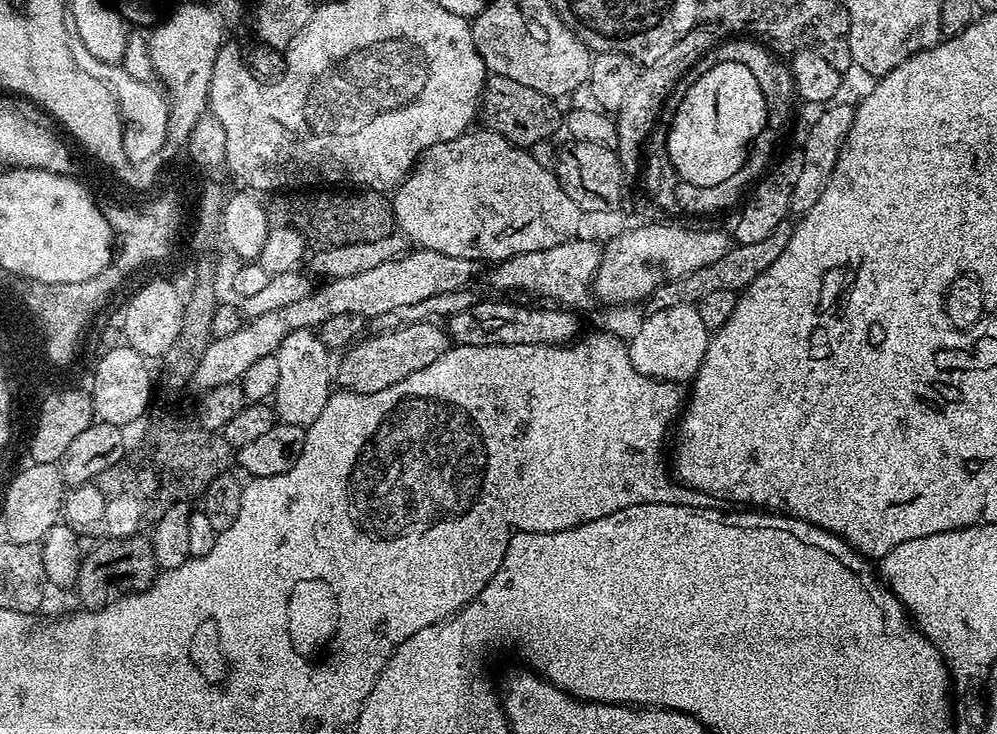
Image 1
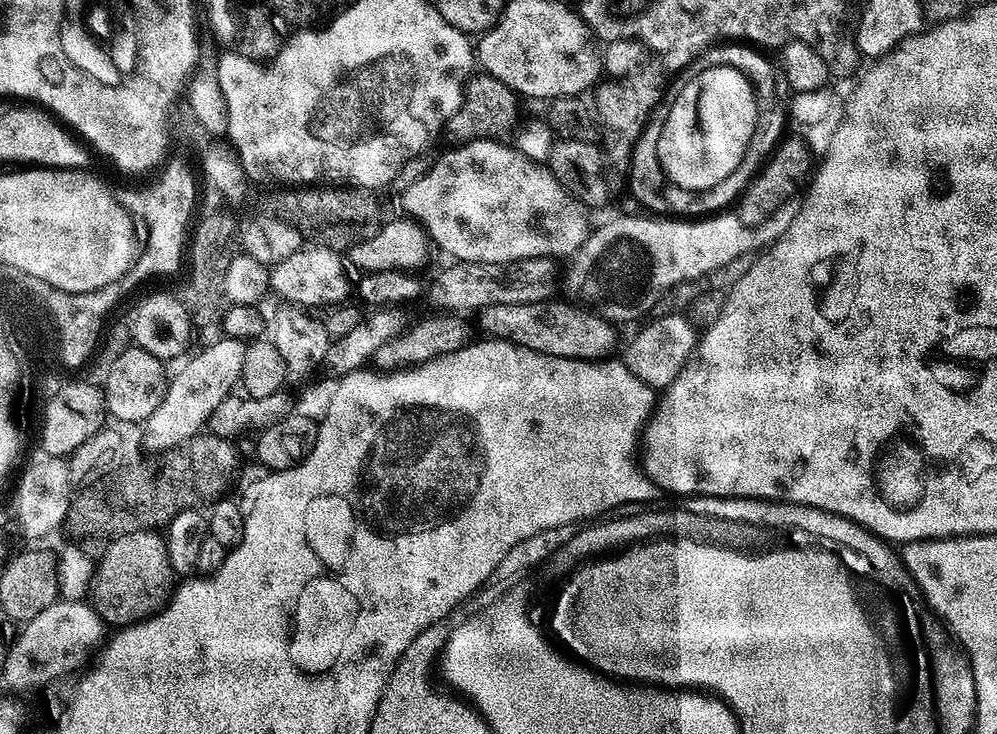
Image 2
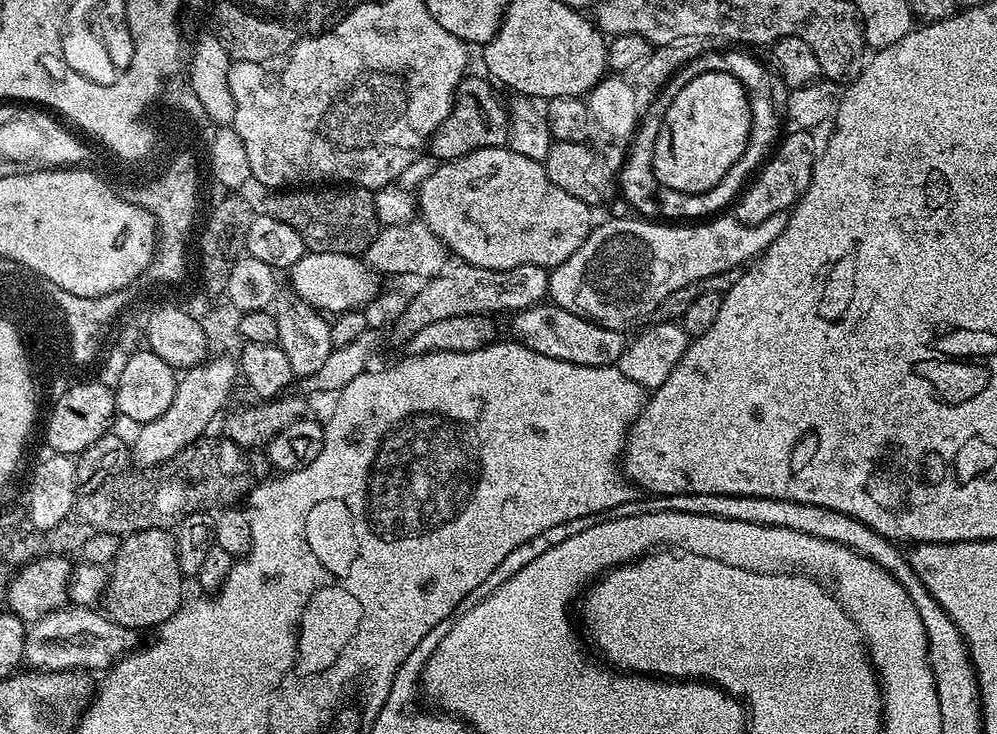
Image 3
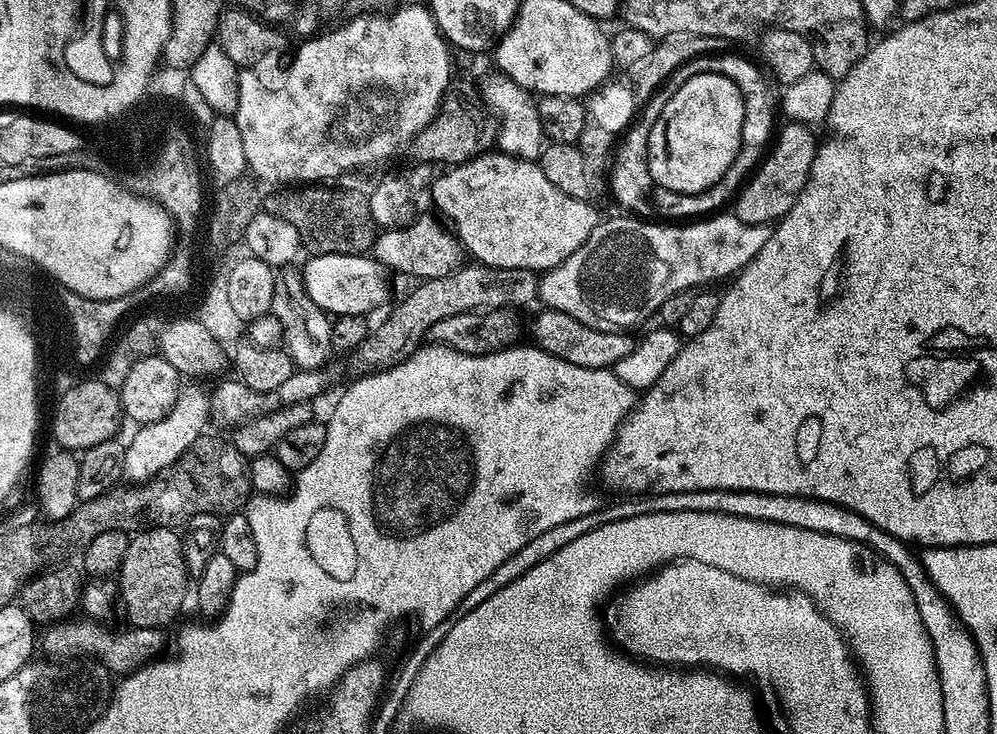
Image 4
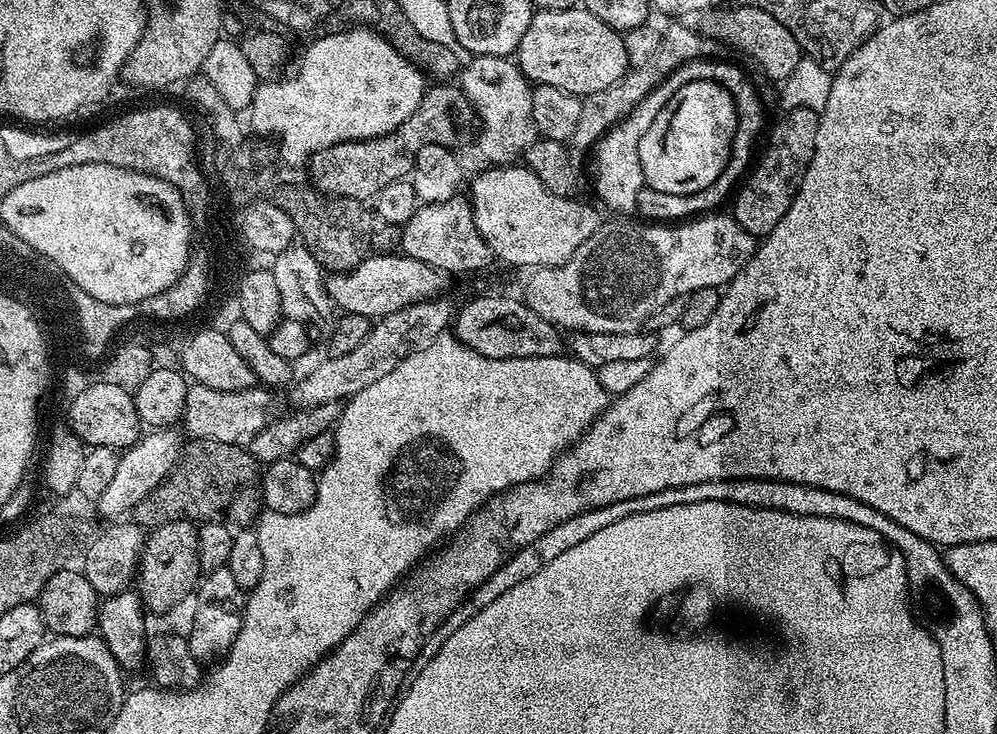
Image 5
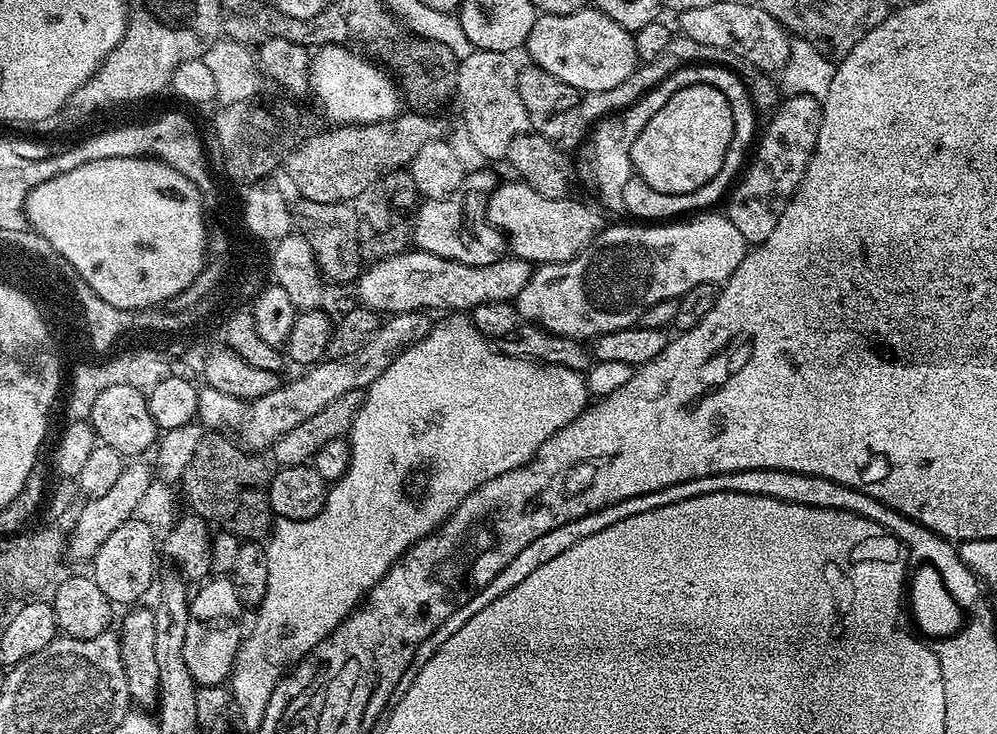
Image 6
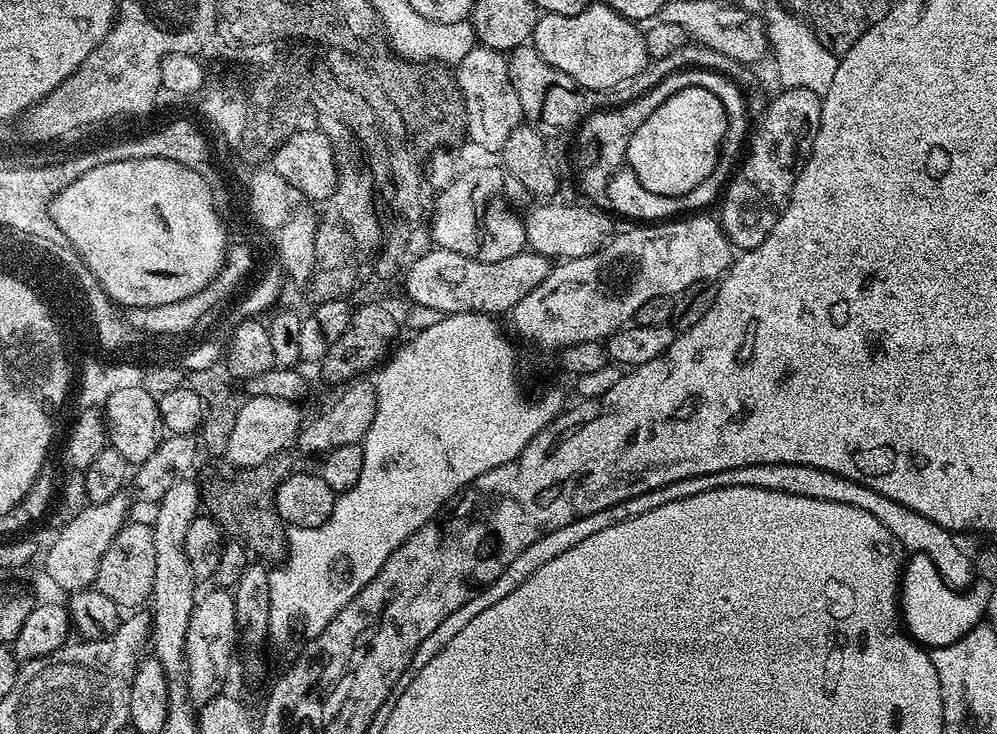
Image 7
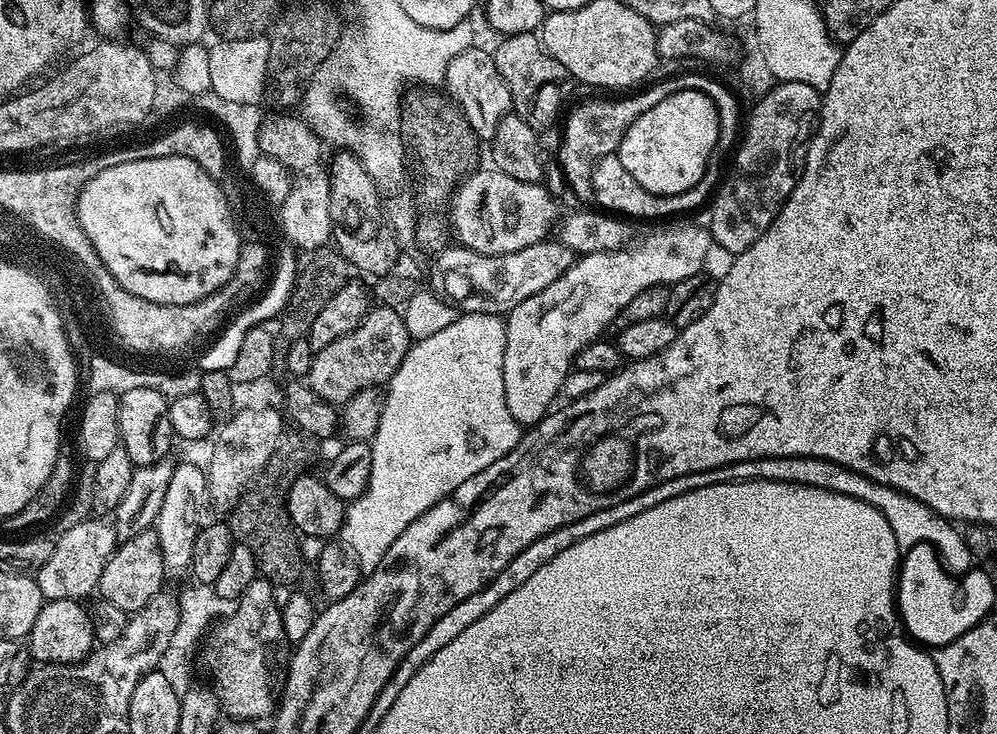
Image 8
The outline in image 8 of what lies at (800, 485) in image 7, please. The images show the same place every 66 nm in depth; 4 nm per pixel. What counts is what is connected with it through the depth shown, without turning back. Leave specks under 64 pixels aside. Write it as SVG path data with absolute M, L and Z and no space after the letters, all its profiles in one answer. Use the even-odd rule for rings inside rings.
M767 456L757 460L743 460L737 464L727 464L725 468L712 468L708 472L695 472L689 476L674 478L670 482L646 490L618 506L598 510L578 522L570 522L570 526L558 526L554 530L550 530L550 534L542 534L542 538L538 538L538 542L530 542L530 546L526 546L526 550L522 550L522 554L515 556L506 566L506 570L502 570L489 584L482 586L482 590L470 594L470 598L462 598L462 602L458 602L458 606L446 610L446 614L442 614L442 618L438 618L438 622L434 622L434 626L430 626L430 630L426 630L426 634L422 634L419 642L408 651L408 659L400 663L399 675L404 678L414 675L416 670L423 666L425 660L434 658L434 654L438 654L438 650L442 650L442 646L454 642L454 638L458 638L458 634L462 634L462 630L466 630L466 626L478 622L478 618L482 618L482 614L486 614L486 610L494 610L494 606L498 606L498 602L502 602L502 598L506 598L506 594L510 594L510 590L518 590L518 586L522 586L522 582L527 582L541 566L546 566L546 562L558 558L558 554L562 554L562 550L574 546L574 542L582 542L582 538L590 538L590 534L598 534L600 528L614 526L618 522L626 522L626 518L634 518L634 514L642 514L642 510L650 510L650 506L658 506L658 502L666 502L666 498L674 498L678 494L698 490L702 486L729 484L735 480L777 480L798 486L812 486L834 494L846 494L846 498L858 498L858 502L866 502L866 506L874 506L874 510L878 510L878 514L882 514L886 518L886 522L890 522L890 530L894 530L894 538L902 550L910 549L918 543L931 544L936 549L936 553L946 569L967 570L973 567L974 561L972 551L968 548L968 541L961 533L959 536L952 529L955 528L953 521L944 519L922 502L907 496L905 492L899 492L890 486L882 486L878 482L874 482L846 466L838 466L838 462L830 462L826 458Z

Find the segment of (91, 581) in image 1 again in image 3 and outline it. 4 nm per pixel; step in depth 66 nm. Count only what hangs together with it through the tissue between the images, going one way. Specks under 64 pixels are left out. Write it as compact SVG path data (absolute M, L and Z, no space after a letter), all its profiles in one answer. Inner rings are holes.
M151 528L141 532L129 532L120 541L118 554L113 558L108 571L108 585L102 597L106 615L124 628L155 630L165 624L185 603L184 584L176 553L176 537L171 531Z

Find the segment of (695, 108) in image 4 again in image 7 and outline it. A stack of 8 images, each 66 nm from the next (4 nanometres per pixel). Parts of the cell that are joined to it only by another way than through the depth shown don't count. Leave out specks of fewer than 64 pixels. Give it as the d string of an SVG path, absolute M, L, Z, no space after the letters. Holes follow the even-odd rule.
M704 89L681 90L666 99L634 130L626 157L627 167L650 194L681 196L710 178L720 161L726 128L726 113L714 94Z

